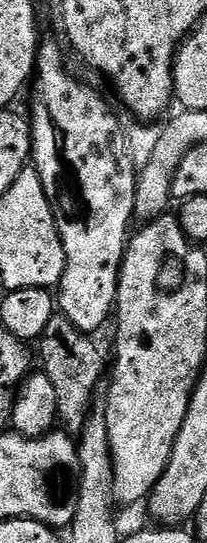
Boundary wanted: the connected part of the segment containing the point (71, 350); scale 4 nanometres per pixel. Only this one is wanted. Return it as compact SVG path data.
M58 313L52 321L48 321L48 329L44 329L40 340L42 346L41 370L52 381L52 389L56 389L56 405L61 426L67 432L78 433L90 420L90 412L96 406L94 390L102 379L102 355L93 343L91 336L80 331L68 321L65 315Z

